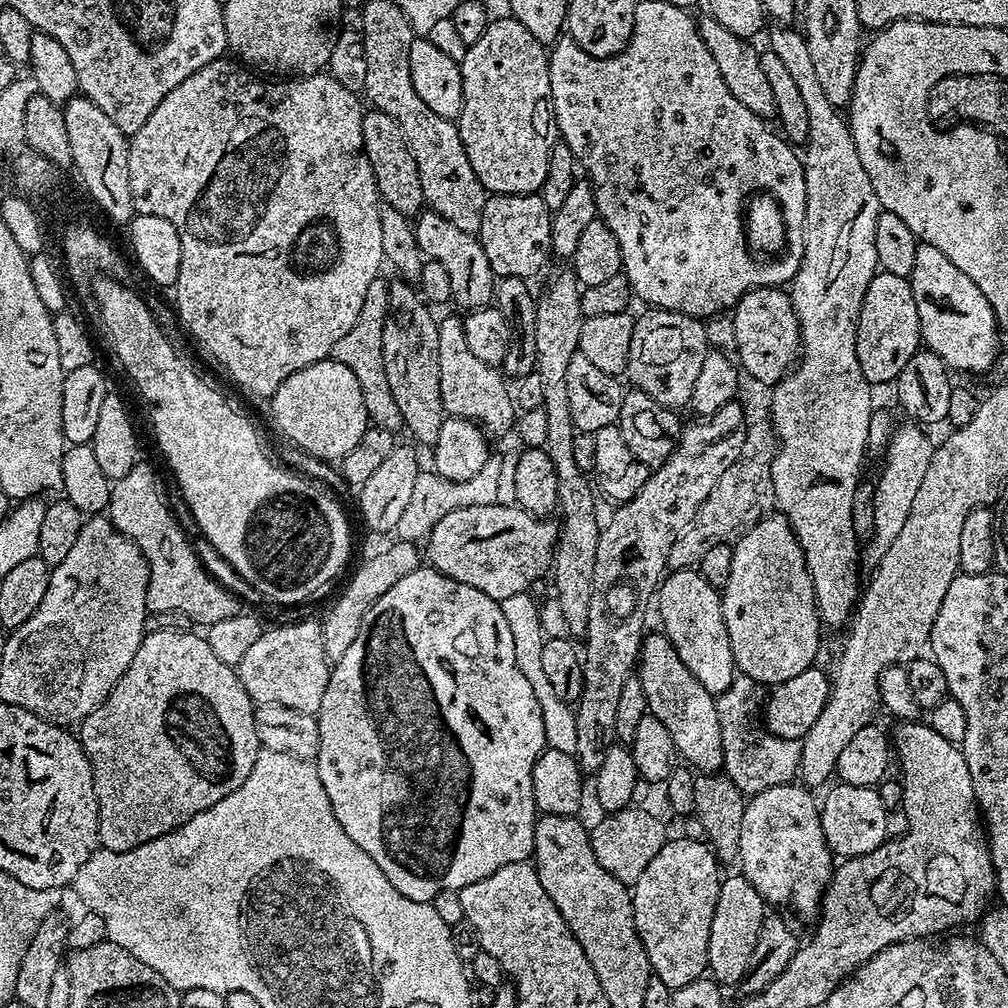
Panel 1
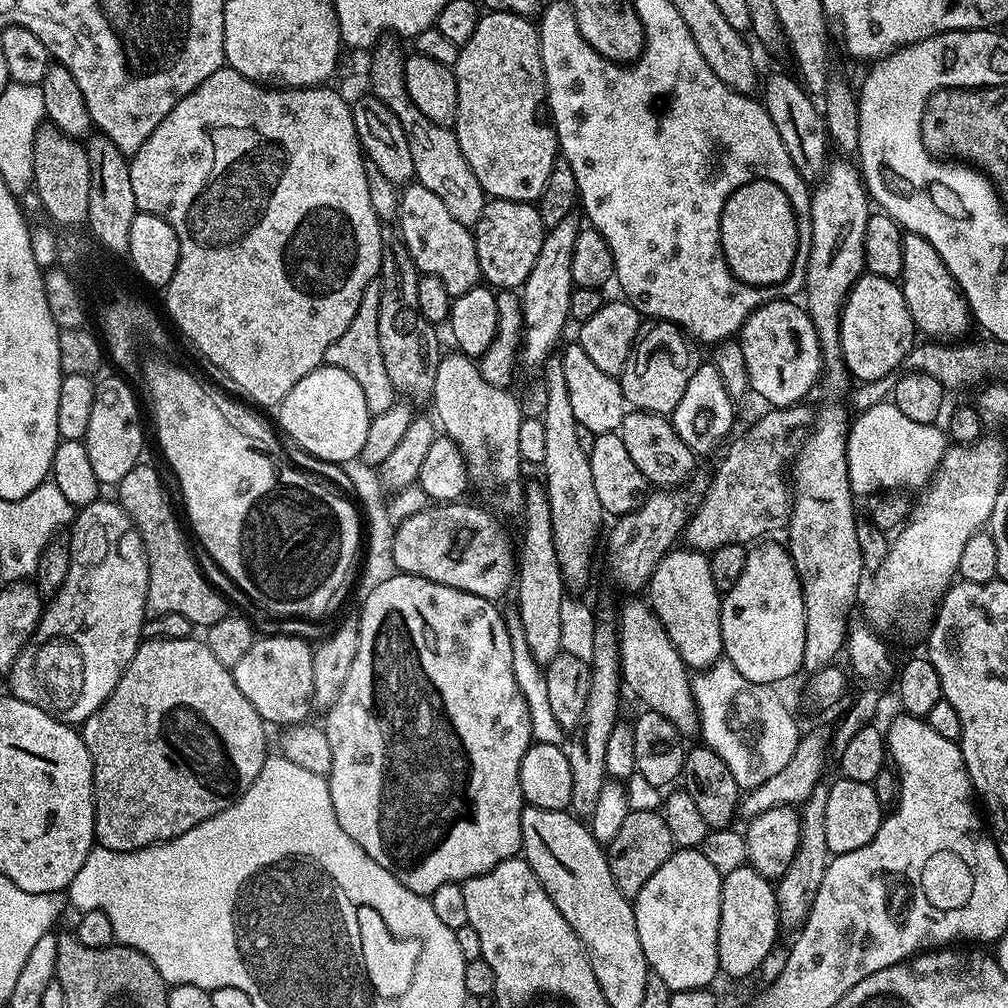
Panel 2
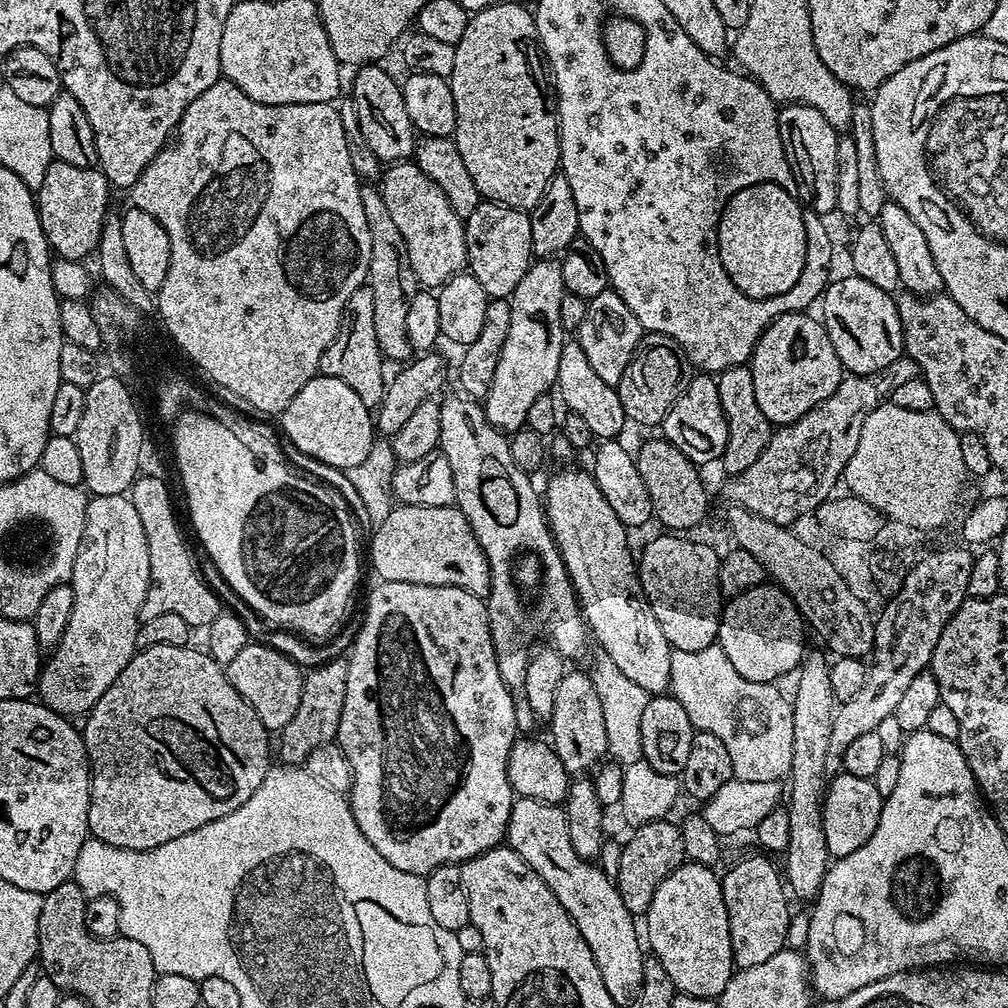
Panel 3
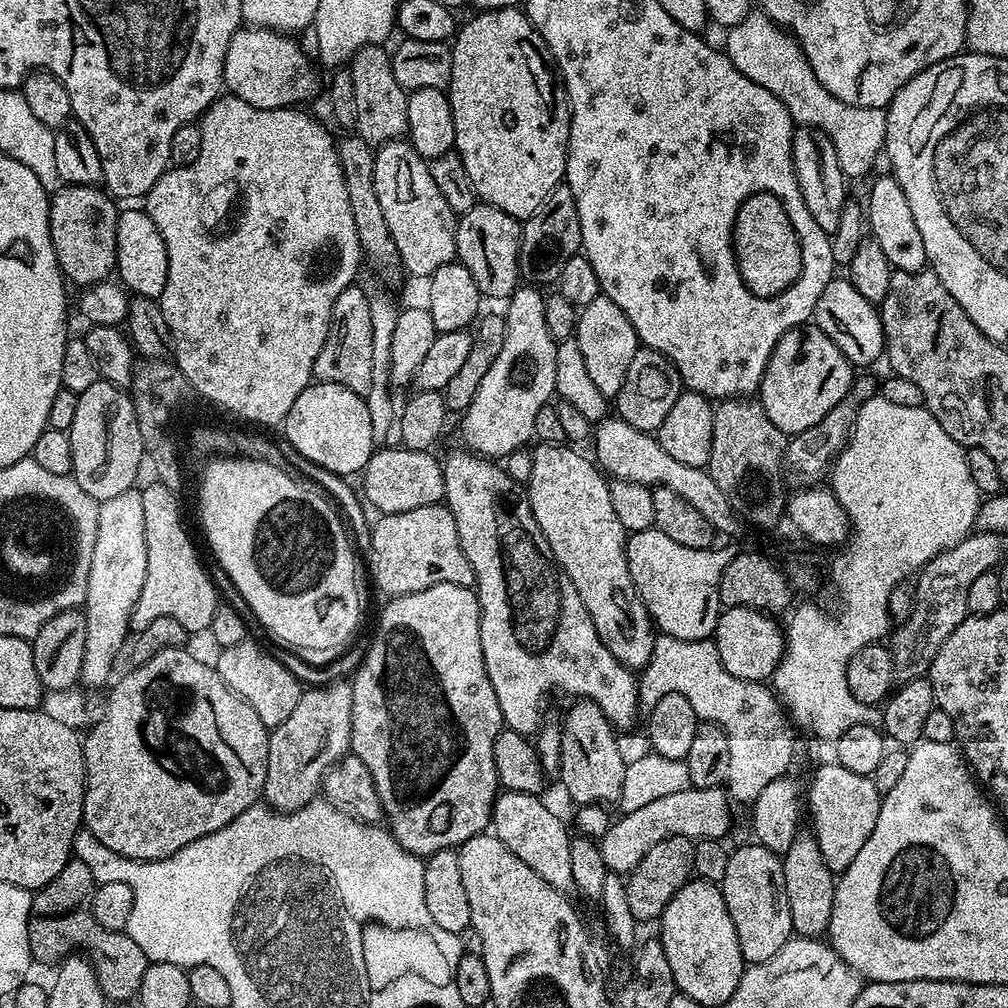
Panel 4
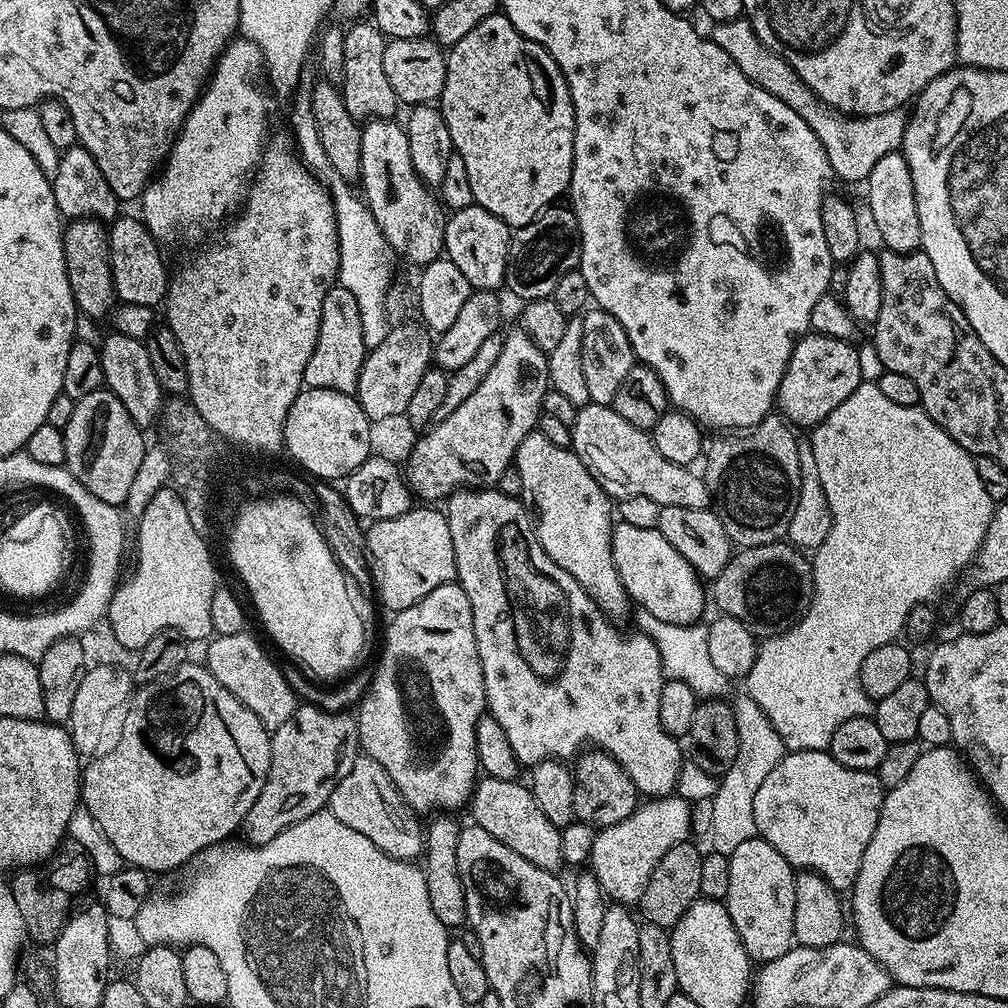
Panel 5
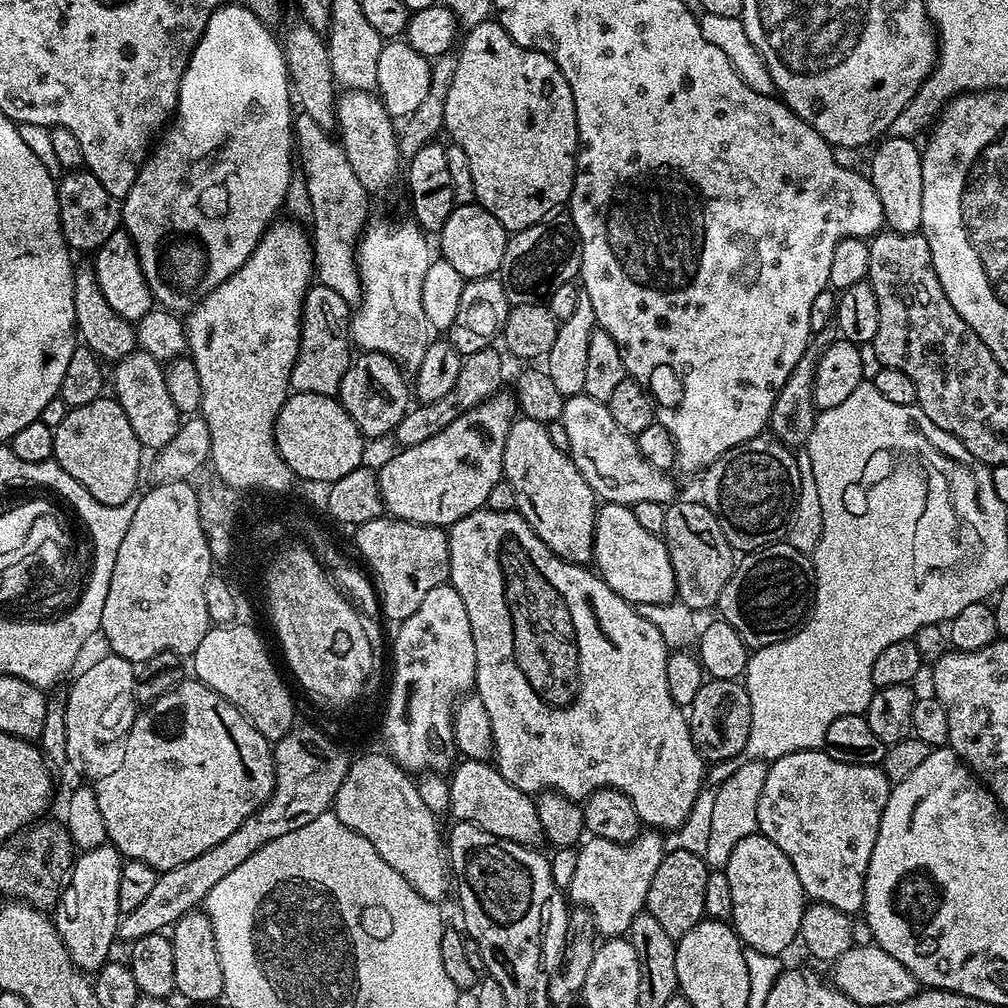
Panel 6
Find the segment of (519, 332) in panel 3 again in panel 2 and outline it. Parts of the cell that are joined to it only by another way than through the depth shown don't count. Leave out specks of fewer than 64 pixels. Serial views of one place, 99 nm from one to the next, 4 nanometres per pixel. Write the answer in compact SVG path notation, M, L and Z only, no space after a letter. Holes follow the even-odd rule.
M573 214L562 218L558 226L547 229L542 242L542 250L538 250L538 258L534 261L534 270L530 270L530 278L519 289L522 302L522 326L524 342L520 346L520 364L523 367L539 369L552 352L561 343L560 335L564 332L564 323L569 323L570 298L573 283L570 274L570 258L574 255L574 238L578 238L582 227L579 215Z

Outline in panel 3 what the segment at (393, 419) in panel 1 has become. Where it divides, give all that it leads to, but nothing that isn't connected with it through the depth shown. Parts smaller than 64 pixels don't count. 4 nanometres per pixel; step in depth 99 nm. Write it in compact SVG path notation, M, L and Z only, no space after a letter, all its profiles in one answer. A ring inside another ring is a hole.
M365 283L354 294L350 294L350 302L344 307L344 317L340 323L338 334L330 346L326 346L326 354L322 354L319 375L338 378L338 382L346 382L358 398L369 410L379 408L386 387L384 376L386 357L378 346L378 337L374 331L374 290Z

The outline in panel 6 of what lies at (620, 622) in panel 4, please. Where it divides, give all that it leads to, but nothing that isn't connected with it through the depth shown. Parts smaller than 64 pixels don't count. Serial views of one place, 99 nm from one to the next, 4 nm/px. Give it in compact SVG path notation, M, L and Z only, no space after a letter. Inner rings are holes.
M523 418L513 420L504 447L503 479L508 480L510 486L514 486L516 507L520 515L555 556L571 564L587 565L592 560L598 497L586 482L586 478L582 478L582 474L574 466L571 456L558 450L558 446L550 442L550 434L545 425Z

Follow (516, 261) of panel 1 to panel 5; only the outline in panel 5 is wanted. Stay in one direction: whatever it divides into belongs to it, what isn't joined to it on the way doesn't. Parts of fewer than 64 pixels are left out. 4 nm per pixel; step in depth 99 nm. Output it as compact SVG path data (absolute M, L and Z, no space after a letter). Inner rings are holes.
M473 202L465 208L457 208L445 219L444 222L444 256L462 270L466 282L472 284L476 290L496 290L504 283L506 274L506 262L508 261L508 248L512 244L513 229L508 227L502 218L490 214L482 205Z

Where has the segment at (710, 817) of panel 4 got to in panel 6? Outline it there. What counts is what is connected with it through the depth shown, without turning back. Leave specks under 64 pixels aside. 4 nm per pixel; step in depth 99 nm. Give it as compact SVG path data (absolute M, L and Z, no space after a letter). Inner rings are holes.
M656 830L641 831L640 837L629 844L610 842L597 836L585 839L577 851L574 878L566 889L567 899L592 912L596 931L601 937L623 937L637 914L645 911L650 882L664 853L664 836Z

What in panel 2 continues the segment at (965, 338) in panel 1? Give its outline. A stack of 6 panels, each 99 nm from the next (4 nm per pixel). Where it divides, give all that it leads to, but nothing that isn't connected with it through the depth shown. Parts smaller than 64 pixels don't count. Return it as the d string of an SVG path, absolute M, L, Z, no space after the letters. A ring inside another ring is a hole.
M904 232L900 241L902 246L902 274L899 278L900 289L906 298L906 306L910 310L910 318L917 329L928 338L960 338L973 323L972 314L968 311L968 303L958 286L958 282L946 270L946 262L922 238L913 232Z

